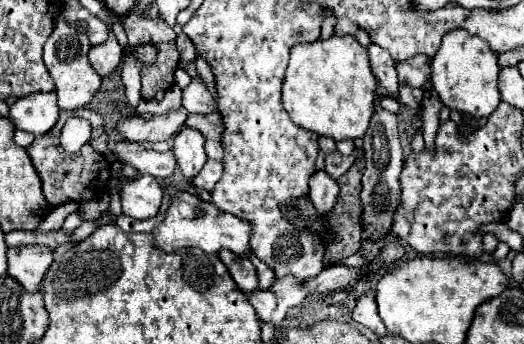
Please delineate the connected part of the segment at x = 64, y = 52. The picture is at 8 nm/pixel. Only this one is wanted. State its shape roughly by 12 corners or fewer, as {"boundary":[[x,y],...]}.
{"boundary":[[58,18],[44,44],[60,110],[84,108],[102,78],[86,32]]}

